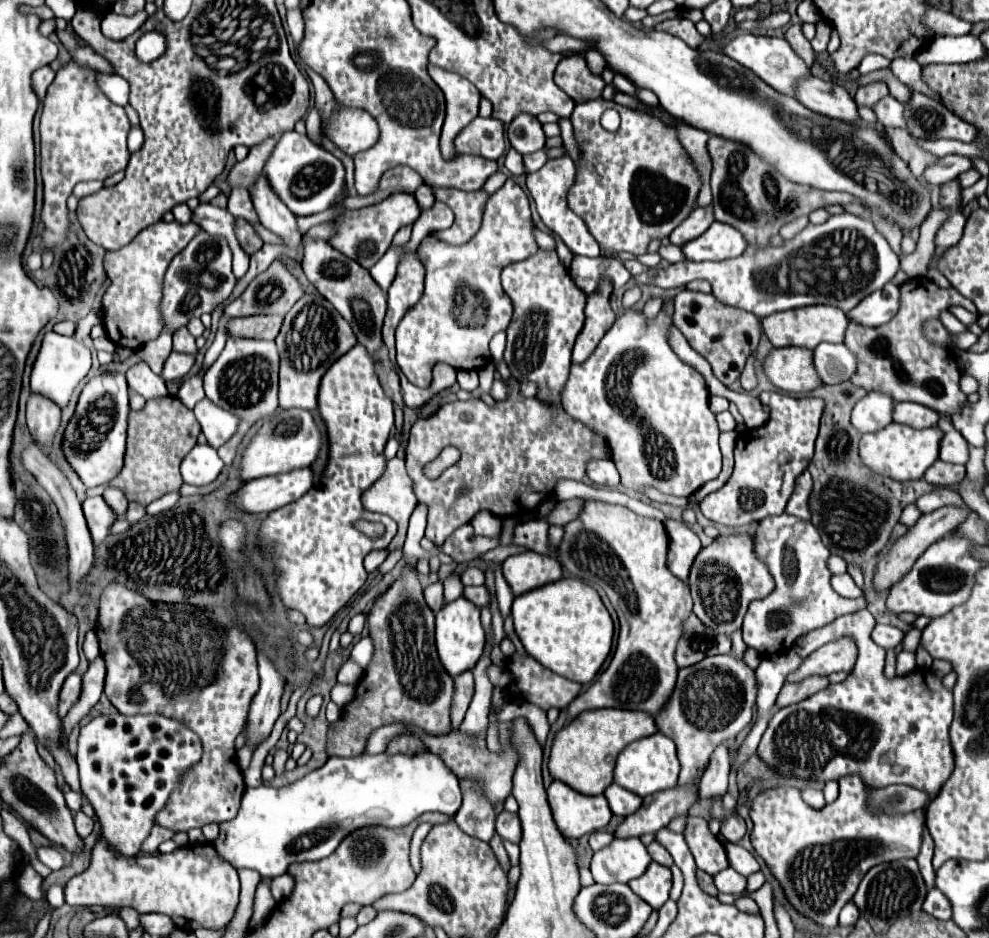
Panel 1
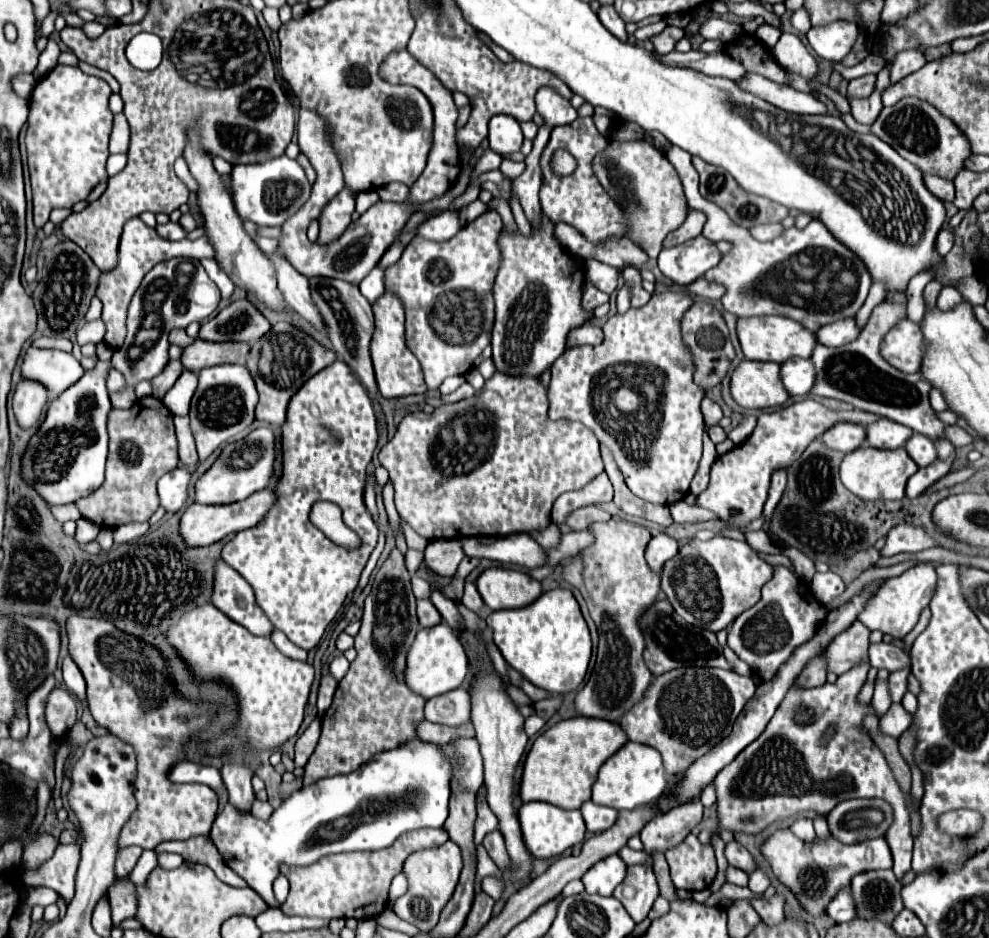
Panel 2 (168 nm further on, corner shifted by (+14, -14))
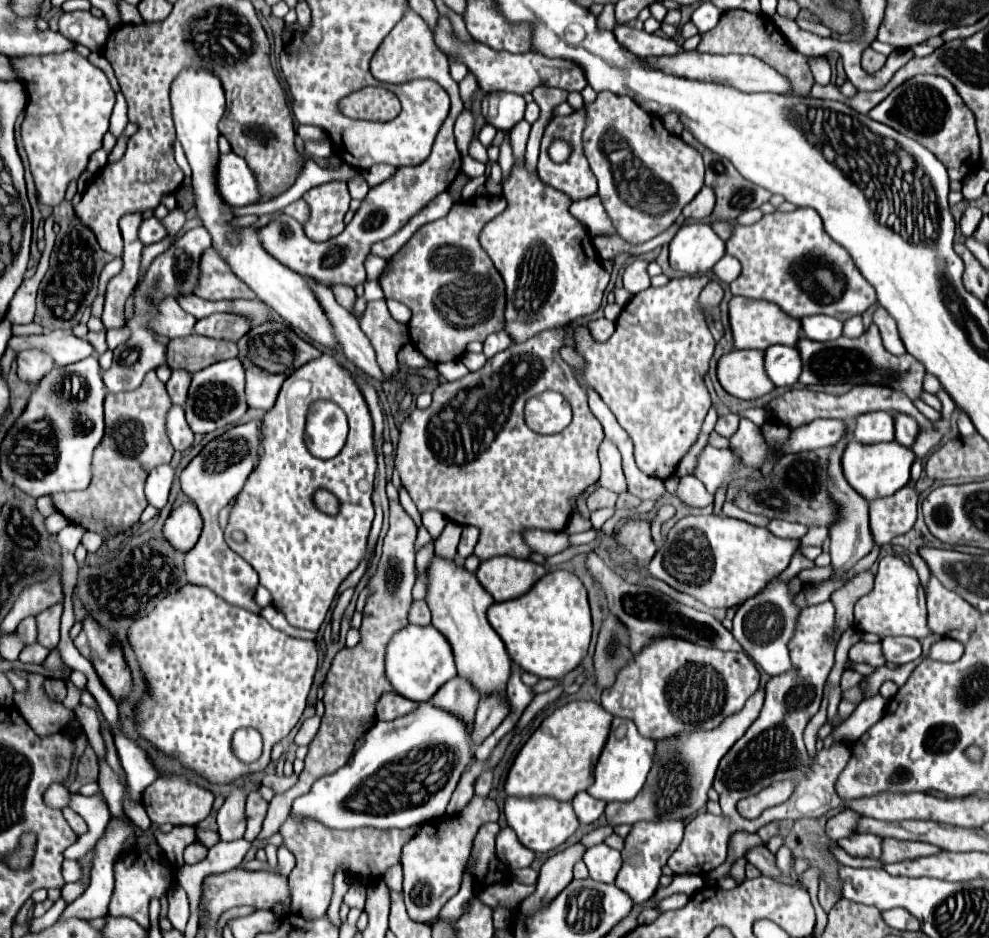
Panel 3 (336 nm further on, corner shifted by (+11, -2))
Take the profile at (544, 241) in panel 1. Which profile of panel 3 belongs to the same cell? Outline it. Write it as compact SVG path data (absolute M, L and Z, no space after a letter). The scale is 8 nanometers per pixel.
M502 131L504 133L504 141L500 143L500 157L498 157L498 163L502 167L502 183L504 179L508 179L510 175L510 169L514 165L514 153L512 153L512 145L510 145L510 131Z

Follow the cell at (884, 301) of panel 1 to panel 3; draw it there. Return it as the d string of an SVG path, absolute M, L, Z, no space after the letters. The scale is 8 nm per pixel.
M808 315L800 319L802 335L812 341L832 341L842 335L842 321L828 315Z

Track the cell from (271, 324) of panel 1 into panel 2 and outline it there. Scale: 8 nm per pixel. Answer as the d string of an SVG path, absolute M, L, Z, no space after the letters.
M195 339L189 347L183 349L181 363L185 369L199 373L205 367L219 365L219 363L239 363L245 365L245 359L249 355L249 343L207 343L205 339Z

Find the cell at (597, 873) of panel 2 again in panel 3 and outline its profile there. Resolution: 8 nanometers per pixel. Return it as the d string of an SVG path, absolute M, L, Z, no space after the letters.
M600 843L600 845L590 847L584 853L584 863L594 881L614 883L620 867L622 867L622 857L620 857L620 851Z

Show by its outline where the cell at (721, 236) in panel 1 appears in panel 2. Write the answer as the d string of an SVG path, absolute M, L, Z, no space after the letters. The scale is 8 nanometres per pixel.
M703 235L671 247L659 253L659 269L665 277L679 285L693 283L695 279L703 277L705 271L715 267L721 261L721 251L717 245Z

